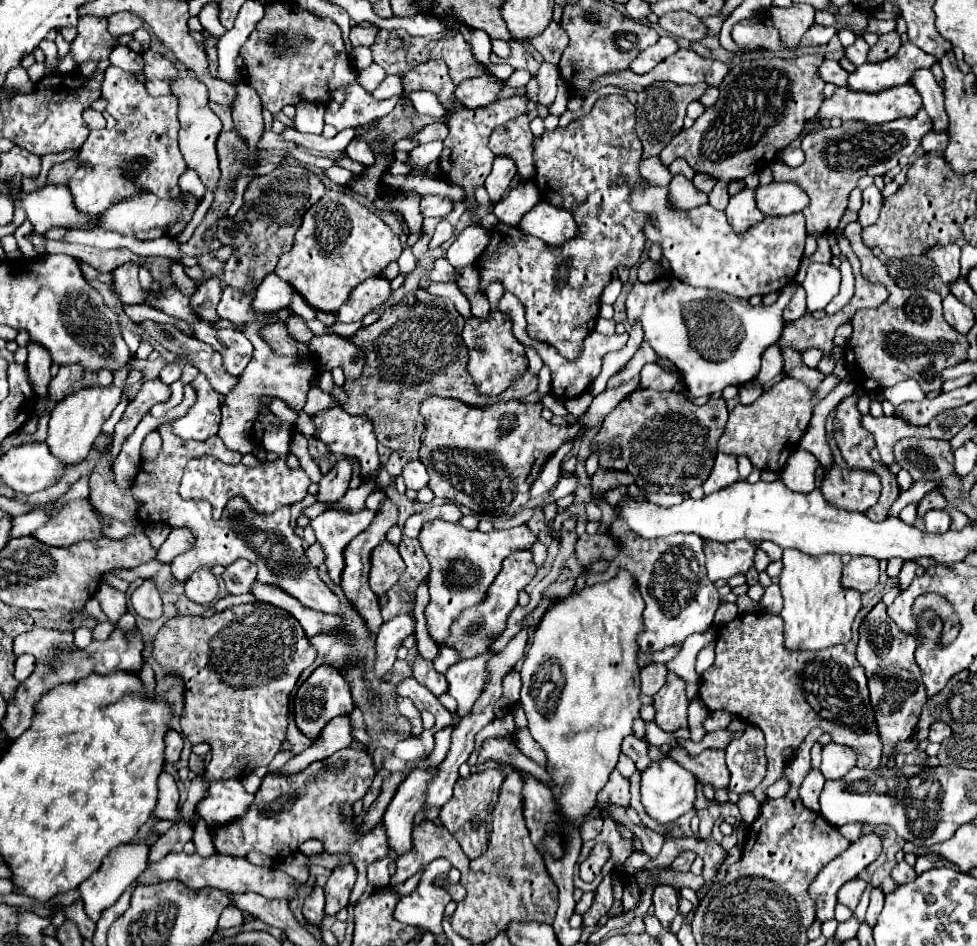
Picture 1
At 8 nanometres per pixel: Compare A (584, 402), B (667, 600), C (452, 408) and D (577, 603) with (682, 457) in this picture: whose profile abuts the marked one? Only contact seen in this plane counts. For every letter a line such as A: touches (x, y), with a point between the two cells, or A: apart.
A: apart
B: apart
C: touches (617, 405)
D: apart

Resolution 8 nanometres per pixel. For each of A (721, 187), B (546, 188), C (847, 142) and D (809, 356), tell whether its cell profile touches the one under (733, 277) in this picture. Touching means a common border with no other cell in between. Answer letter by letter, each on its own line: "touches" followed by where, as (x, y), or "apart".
A: touches (715, 207)
B: touches (631, 204)
C: touches (804, 223)
D: apart

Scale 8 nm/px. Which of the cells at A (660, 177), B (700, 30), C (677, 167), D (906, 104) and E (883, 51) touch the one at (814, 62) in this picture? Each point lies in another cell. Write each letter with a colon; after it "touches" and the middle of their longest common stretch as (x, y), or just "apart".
A: touches (662, 161)
B: apart
C: touches (687, 163)
D: touches (818, 109)
E: apart

